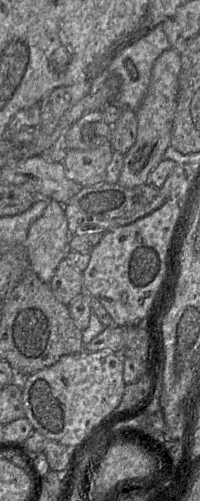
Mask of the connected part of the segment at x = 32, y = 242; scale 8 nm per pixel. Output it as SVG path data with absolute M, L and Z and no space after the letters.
M49 200L42 215L30 225L24 243L29 259L29 268L37 274L42 282L49 283L53 278L59 263L66 257L69 239L70 233L64 205L55 200Z

